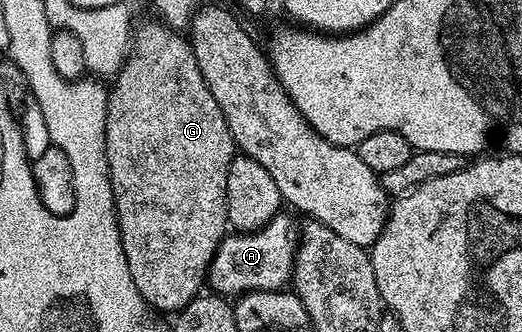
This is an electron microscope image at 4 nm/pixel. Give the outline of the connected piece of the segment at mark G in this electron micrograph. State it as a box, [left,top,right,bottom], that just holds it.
[105,22,235,314]

